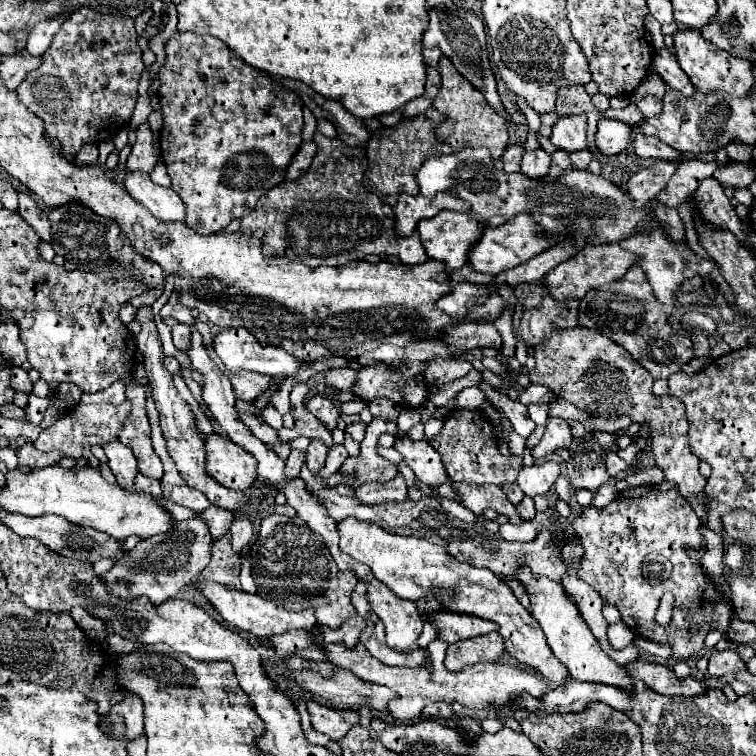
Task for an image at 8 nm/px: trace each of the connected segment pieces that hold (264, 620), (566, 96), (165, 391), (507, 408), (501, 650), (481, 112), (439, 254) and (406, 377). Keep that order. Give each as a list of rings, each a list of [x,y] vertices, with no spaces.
[[[196,579],[194,585],[204,591],[204,595],[210,599],[210,603],[216,607],[216,611],[222,615],[222,619],[226,623],[230,623],[232,627],[238,627],[242,631],[248,631],[248,633],[252,633],[256,637],[284,635],[290,629],[312,629],[314,623],[316,623],[316,617],[314,617],[312,609],[292,613],[292,611],[286,611],[284,607],[280,607],[280,605],[276,605],[272,601],[262,599],[260,595],[248,595],[244,591],[234,591],[234,589],[228,589],[228,587],[220,585],[220,583],[214,583],[214,581]]]
[[[574,85],[574,87],[560,87],[558,89],[558,97],[556,97],[556,109],[550,113],[540,115],[542,125],[540,125],[540,135],[542,137],[550,137],[550,127],[566,115],[574,115],[574,113],[584,113],[588,117],[587,142],[590,151],[596,151],[594,145],[594,135],[596,135],[596,125],[600,119],[598,109],[592,105],[590,95],[586,93],[584,85]]]
[[[140,307],[140,313],[136,313],[136,321],[142,325],[142,331],[136,337],[136,347],[144,355],[146,377],[152,385],[152,397],[154,397],[156,409],[160,413],[160,427],[162,427],[162,435],[166,439],[166,447],[168,447],[170,457],[174,459],[174,463],[176,463],[180,475],[184,477],[184,481],[190,487],[196,487],[198,491],[202,491],[212,505],[218,505],[218,507],[224,507],[224,509],[230,509],[230,511],[240,511],[244,501],[246,501],[246,495],[242,491],[230,491],[230,489],[222,487],[220,483],[214,483],[214,479],[210,479],[210,475],[206,475],[206,469],[204,469],[206,455],[202,451],[202,437],[200,437],[200,431],[196,427],[196,415],[190,409],[190,405],[178,397],[172,375],[164,367],[164,353],[162,353],[160,335],[156,331],[152,307]]]
[[[486,381],[478,383],[478,387],[484,391],[486,399],[488,399],[492,405],[496,405],[498,409],[502,409],[502,413],[510,419],[510,423],[514,425],[514,431],[516,431],[518,435],[528,437],[528,435],[534,431],[536,425],[534,425],[534,421],[530,419],[526,405],[522,405],[520,401],[510,399],[510,395],[504,395],[502,391],[494,389],[494,387],[492,387],[490,383],[486,383]]]
[[[500,633],[480,635],[476,639],[462,639],[446,651],[444,665],[450,671],[462,671],[468,665],[500,661],[506,657],[506,647]]]
[[[440,67],[440,75],[442,75],[442,87],[440,93],[436,95],[432,107],[438,109],[440,113],[446,115],[446,121],[442,125],[436,127],[436,137],[450,143],[454,151],[462,149],[462,147],[488,147],[492,153],[492,159],[502,157],[506,145],[508,145],[508,127],[506,127],[506,119],[502,119],[502,115],[490,107],[490,103],[484,99],[484,95],[472,87],[468,83],[466,77],[462,77],[456,67]]]
[[[440,211],[436,217],[418,221],[422,247],[430,259],[442,261],[446,273],[466,265],[466,251],[480,239],[482,227],[464,213]]]
[[[430,339],[430,341],[420,341],[420,343],[408,343],[404,349],[404,365],[400,367],[392,367],[392,365],[384,365],[384,363],[376,363],[374,367],[364,367],[358,371],[358,383],[354,385],[352,393],[372,401],[376,397],[386,397],[390,401],[394,401],[396,405],[404,407],[420,407],[424,403],[424,399],[428,397],[428,387],[424,383],[424,363],[430,359],[448,359],[450,355],[446,353],[444,345]]]

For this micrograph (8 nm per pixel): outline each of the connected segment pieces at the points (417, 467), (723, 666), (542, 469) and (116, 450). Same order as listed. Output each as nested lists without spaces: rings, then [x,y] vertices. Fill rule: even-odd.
[[[396,437],[394,449],[404,457],[404,463],[410,465],[410,469],[422,483],[436,487],[448,479],[438,451],[428,441],[412,441],[408,437]]]
[[[714,651],[708,659],[708,675],[712,677],[722,677],[726,673],[736,673],[742,671],[746,665],[738,657],[736,651]]]
[[[554,459],[536,463],[532,467],[520,467],[518,471],[518,487],[524,491],[524,495],[528,497],[536,497],[536,495],[544,495],[550,491],[550,487],[554,485],[554,481],[560,475],[560,465]]]
[[[120,441],[108,443],[104,447],[104,451],[106,451],[108,465],[110,465],[112,473],[116,475],[118,485],[126,487],[126,489],[132,489],[134,477],[138,473],[138,469],[136,469],[136,457],[132,455],[132,451],[126,445],[122,445]]]

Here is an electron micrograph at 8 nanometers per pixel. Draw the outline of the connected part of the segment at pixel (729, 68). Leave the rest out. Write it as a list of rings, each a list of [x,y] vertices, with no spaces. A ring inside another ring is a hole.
[[[698,29],[674,33],[674,47],[676,47],[676,59],[682,67],[682,71],[690,77],[692,85],[698,91],[702,91],[704,95],[724,93],[724,95],[732,95],[732,97],[746,97],[750,87],[754,85],[752,63],[748,63],[746,59],[738,59],[738,57],[714,47],[710,41],[706,41],[700,35]]]

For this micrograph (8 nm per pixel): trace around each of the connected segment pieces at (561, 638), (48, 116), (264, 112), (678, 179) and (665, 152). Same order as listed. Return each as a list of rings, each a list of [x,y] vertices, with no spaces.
[[[520,567],[518,569],[518,579],[524,583],[528,597],[530,597],[530,605],[532,605],[532,617],[540,623],[546,641],[552,649],[552,653],[568,667],[570,677],[578,679],[578,681],[596,681],[596,683],[608,683],[608,685],[616,685],[616,687],[630,687],[632,681],[628,679],[626,671],[616,665],[598,645],[596,637],[592,635],[590,627],[586,625],[586,621],[582,619],[578,605],[574,603],[574,599],[564,591],[564,587],[552,579],[548,579],[546,575],[532,575],[530,567]]]
[[[78,7],[68,15],[60,31],[54,35],[52,45],[42,55],[42,65],[28,73],[16,93],[26,109],[42,119],[46,129],[44,133],[50,139],[60,141],[60,153],[68,159],[74,159],[82,145],[110,141],[128,123],[138,101],[138,83],[142,71],[142,49],[136,43],[134,19],[124,15],[102,15],[90,7]]]
[[[174,33],[168,41],[166,41],[166,63],[160,67],[158,77],[160,77],[160,89],[158,89],[158,105],[160,105],[160,113],[164,115],[166,123],[160,131],[160,151],[162,151],[162,159],[164,165],[168,169],[168,175],[172,179],[174,191],[178,191],[178,195],[182,195],[182,201],[186,203],[186,225],[194,231],[198,231],[200,235],[212,235],[214,231],[224,229],[232,219],[236,217],[244,217],[250,211],[254,211],[258,199],[270,191],[270,187],[278,185],[278,173],[282,175],[286,171],[286,167],[290,165],[290,159],[294,157],[294,153],[298,151],[298,147],[302,145],[300,133],[302,133],[302,99],[300,95],[296,95],[294,91],[278,85],[272,81],[272,77],[266,71],[260,71],[248,63],[244,63],[240,57],[232,55],[230,47],[226,47],[226,43],[222,43],[220,39],[212,37],[212,35],[198,35],[198,33]]]
[[[690,159],[686,163],[678,165],[678,171],[672,175],[670,183],[658,193],[658,201],[670,207],[678,207],[684,203],[694,189],[700,185],[700,181],[712,177],[712,173],[718,169],[718,163],[706,163],[700,159]]]
[[[634,129],[634,151],[640,159],[678,159],[681,157],[681,153],[674,151],[672,147],[668,147],[666,143],[658,141],[656,137],[648,137],[648,135],[642,135],[638,129]]]

